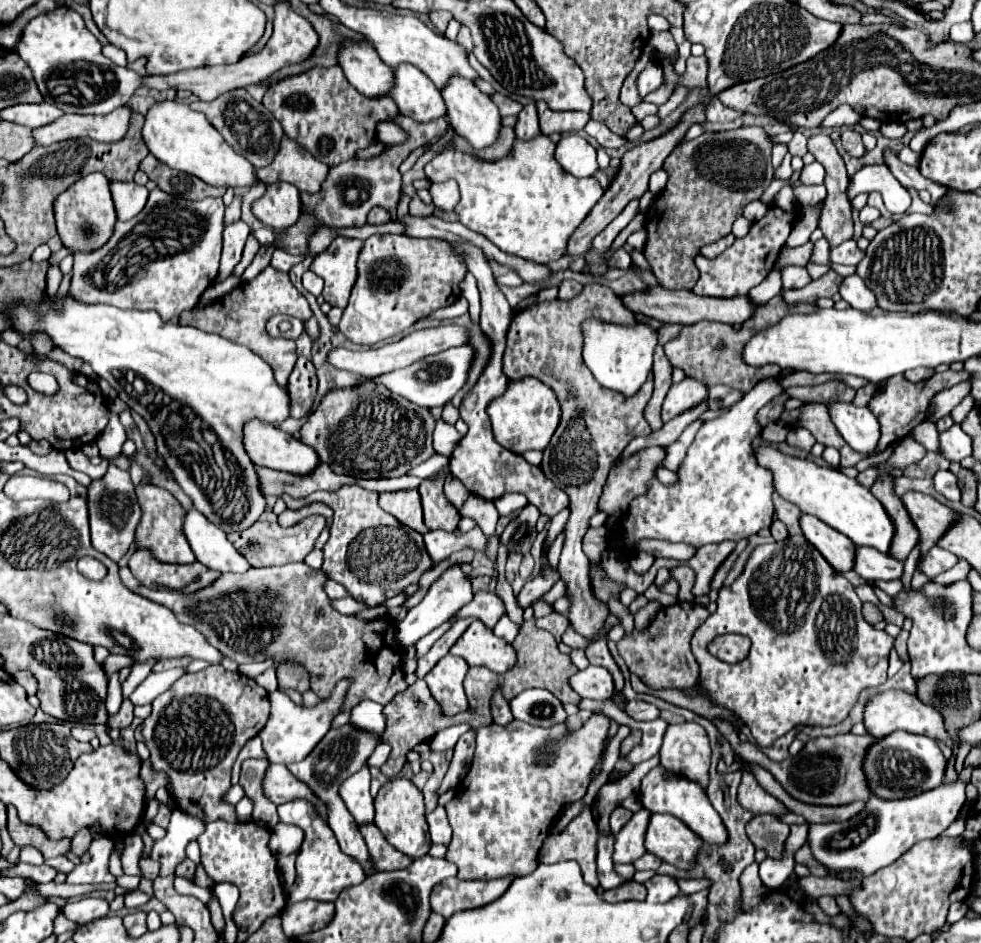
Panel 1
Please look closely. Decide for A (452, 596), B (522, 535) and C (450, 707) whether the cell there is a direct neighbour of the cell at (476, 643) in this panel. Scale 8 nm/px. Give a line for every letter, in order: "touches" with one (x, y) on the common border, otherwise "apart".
A: apart
B: apart
C: touches (460, 657)

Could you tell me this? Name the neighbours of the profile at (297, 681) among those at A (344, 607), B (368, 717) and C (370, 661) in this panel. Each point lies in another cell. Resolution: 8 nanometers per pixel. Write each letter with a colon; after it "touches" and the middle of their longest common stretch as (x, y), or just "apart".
A: apart
B: apart
C: touches (302, 665)

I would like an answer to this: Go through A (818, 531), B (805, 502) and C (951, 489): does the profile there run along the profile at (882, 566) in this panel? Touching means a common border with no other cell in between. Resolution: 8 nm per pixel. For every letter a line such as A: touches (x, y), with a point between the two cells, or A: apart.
A: touches (853, 557)
B: touches (872, 547)
C: apart

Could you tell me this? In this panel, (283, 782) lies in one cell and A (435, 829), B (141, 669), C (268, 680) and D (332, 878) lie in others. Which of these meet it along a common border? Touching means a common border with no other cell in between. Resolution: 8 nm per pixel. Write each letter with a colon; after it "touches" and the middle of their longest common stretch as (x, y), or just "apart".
A: apart
B: apart
C: apart
D: touches (306, 799)

